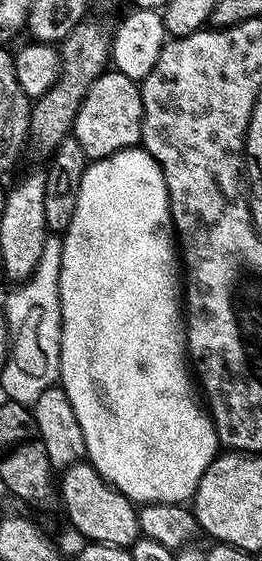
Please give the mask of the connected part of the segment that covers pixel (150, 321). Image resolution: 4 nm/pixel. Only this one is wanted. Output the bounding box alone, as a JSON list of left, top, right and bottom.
[58,146,218,504]

